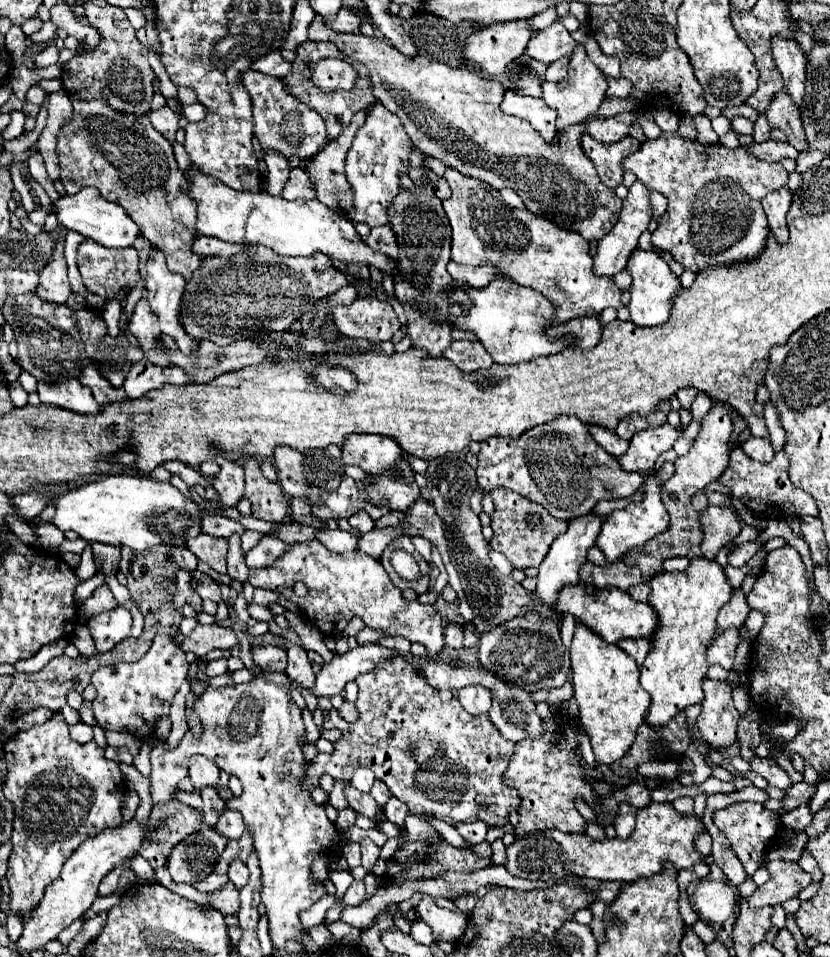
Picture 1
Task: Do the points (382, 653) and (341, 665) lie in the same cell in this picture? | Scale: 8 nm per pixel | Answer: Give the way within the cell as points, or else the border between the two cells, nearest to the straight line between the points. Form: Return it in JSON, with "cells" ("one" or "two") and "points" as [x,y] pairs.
{"cells":"one","points":[[375,653]]}

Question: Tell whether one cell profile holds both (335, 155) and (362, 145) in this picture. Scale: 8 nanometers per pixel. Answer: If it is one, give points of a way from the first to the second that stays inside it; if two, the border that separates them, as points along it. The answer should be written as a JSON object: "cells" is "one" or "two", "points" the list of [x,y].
{"cells":"two","points":[[352,192],[345,172],[347,152],[351,149],[357,130],[360,130],[360,127],[364,125],[364,119],[368,116],[369,110]]}

